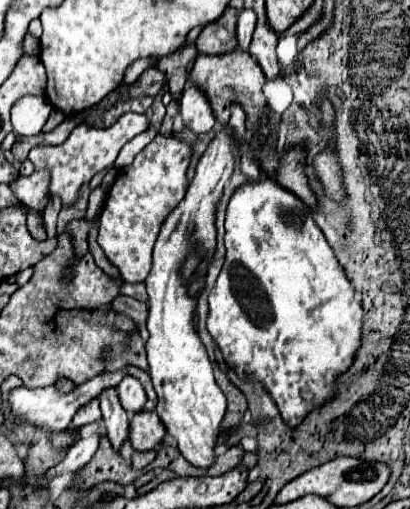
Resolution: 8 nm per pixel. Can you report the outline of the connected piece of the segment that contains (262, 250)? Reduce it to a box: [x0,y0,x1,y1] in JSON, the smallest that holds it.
[208,173,362,427]

